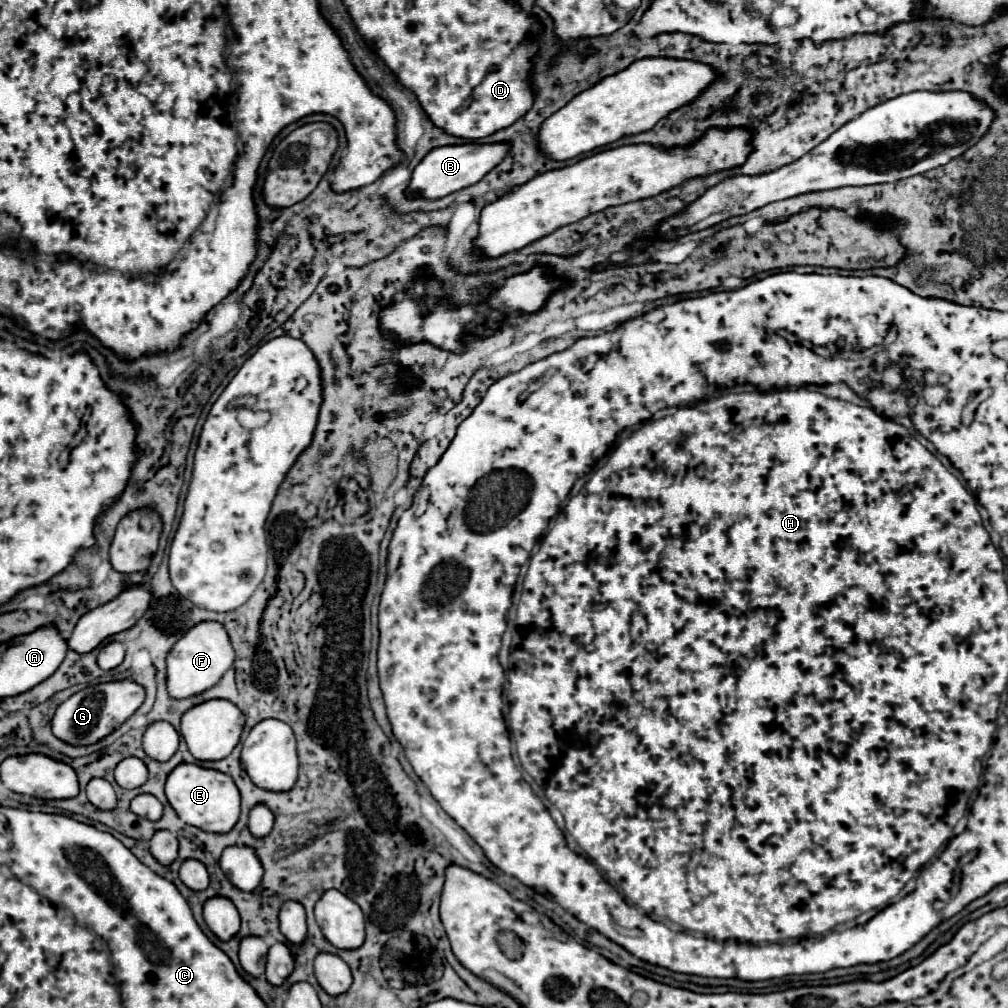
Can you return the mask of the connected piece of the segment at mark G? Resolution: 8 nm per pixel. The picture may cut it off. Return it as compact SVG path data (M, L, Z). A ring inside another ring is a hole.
M113 680L87 686L65 700L53 716L53 734L69 744L93 744L119 728L145 700L145 688L133 680Z

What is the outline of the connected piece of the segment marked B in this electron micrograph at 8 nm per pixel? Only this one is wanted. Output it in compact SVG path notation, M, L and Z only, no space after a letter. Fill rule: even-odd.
M467 142L467 144L433 148L421 160L421 164L413 170L413 178L411 178L411 184L409 184L409 194L411 196L419 194L423 198L441 198L441 196L447 196L451 192L473 186L487 172L491 172L495 166L499 166L507 154L509 154L509 144L505 144L505 142L497 142L497 144Z

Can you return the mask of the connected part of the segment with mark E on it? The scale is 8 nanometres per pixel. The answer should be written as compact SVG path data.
M179 764L167 776L165 796L183 822L205 832L229 832L239 820L239 792L233 778L199 764Z

